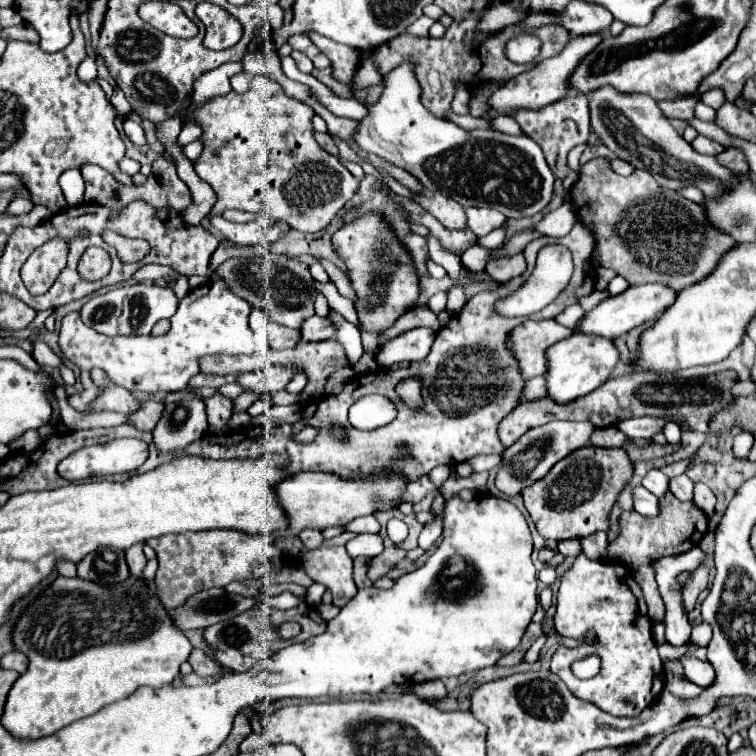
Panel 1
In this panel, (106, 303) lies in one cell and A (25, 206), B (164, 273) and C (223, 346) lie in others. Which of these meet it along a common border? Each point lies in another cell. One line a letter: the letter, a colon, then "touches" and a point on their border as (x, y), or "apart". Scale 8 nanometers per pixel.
A: apart
B: touches (151, 282)
C: touches (107, 334)

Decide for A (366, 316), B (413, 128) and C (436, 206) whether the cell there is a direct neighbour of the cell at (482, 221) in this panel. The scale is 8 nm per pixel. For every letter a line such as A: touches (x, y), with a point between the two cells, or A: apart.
A: apart
B: touches (490, 208)
C: touches (465, 217)

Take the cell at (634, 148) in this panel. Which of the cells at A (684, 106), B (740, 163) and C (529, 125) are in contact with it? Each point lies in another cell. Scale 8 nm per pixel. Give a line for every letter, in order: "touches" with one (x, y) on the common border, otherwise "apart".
A: touches (662, 112)
B: touches (722, 164)
C: touches (589, 114)

